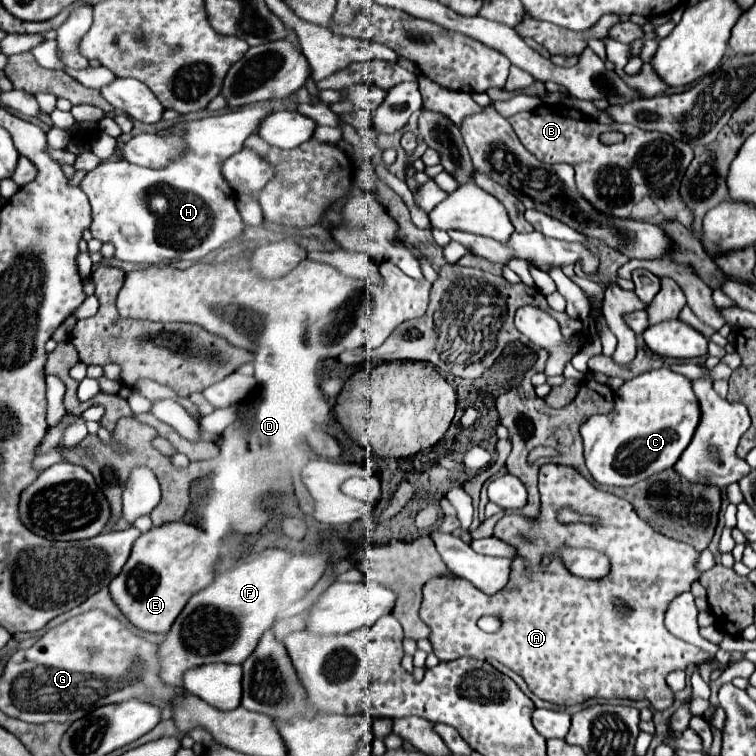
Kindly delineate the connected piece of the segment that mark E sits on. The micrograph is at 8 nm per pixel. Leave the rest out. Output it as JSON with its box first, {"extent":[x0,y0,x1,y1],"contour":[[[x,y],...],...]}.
{"extent":[109,521,223,633],"contour":[[[173,521],[173,523],[165,523],[161,527],[153,527],[151,531],[143,533],[129,555],[129,561],[123,565],[121,573],[109,583],[109,593],[111,599],[115,601],[115,605],[121,609],[121,613],[127,617],[127,621],[131,625],[135,625],[141,631],[147,633],[167,633],[173,625],[173,621],[177,619],[177,615],[183,611],[183,605],[201,589],[205,589],[205,585],[211,583],[213,579],[213,569],[215,563],[219,559],[219,555],[223,553],[223,545],[221,543],[211,543],[211,539],[207,537],[205,531],[183,523],[183,521]]]}

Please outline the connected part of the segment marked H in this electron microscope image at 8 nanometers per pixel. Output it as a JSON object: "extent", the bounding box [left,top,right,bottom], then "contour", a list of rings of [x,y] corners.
{"extent":[81,107,269,263],"contour":[[[245,107],[237,111],[225,111],[199,121],[187,121],[175,129],[161,129],[157,135],[181,137],[185,141],[185,153],[173,163],[161,169],[149,169],[139,165],[127,165],[127,161],[103,161],[99,167],[89,171],[81,181],[81,189],[89,197],[93,209],[93,223],[89,231],[99,241],[111,241],[115,245],[115,257],[133,263],[165,263],[173,259],[199,261],[223,243],[239,237],[245,229],[241,215],[235,207],[235,193],[221,175],[221,165],[233,153],[243,149],[243,141],[255,133],[261,119],[269,113],[263,107]]]}

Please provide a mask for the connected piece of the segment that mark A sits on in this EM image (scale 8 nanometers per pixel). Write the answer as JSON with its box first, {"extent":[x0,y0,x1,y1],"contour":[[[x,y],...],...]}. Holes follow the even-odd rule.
{"extent":[421,463,711,711],"contour":[[[543,463],[543,465],[541,465],[541,471],[539,471],[539,489],[541,489],[541,515],[539,515],[537,521],[527,521],[527,519],[521,517],[521,515],[505,515],[505,517],[501,517],[501,519],[497,521],[497,525],[495,525],[495,535],[497,535],[499,539],[507,541],[509,545],[513,545],[516,551],[516,557],[513,560],[513,571],[511,571],[511,579],[509,579],[509,583],[507,583],[497,595],[487,595],[487,593],[483,593],[481,589],[477,589],[475,585],[469,585],[469,581],[465,581],[465,579],[437,577],[437,579],[431,579],[431,581],[425,585],[425,589],[423,589],[423,605],[421,605],[421,621],[431,629],[429,641],[431,641],[431,645],[433,645],[433,653],[437,655],[439,661],[451,661],[451,659],[457,659],[457,657],[463,657],[463,655],[465,655],[465,657],[475,657],[475,659],[497,659],[499,663],[503,663],[503,665],[507,665],[509,669],[513,669],[515,673],[519,673],[519,675],[527,681],[529,689],[531,689],[537,697],[541,697],[541,699],[545,699],[545,701],[551,701],[551,703],[557,703],[557,705],[577,705],[577,703],[583,703],[583,701],[589,699],[589,697],[605,697],[605,699],[615,699],[615,697],[619,699],[619,697],[621,697],[621,699],[633,699],[633,701],[649,699],[651,705],[653,705],[653,709],[659,709],[659,711],[671,707],[671,703],[673,703],[673,693],[671,693],[671,689],[669,689],[667,683],[665,683],[665,675],[671,673],[671,671],[675,671],[675,669],[685,669],[689,663],[699,665],[699,663],[711,659],[711,657],[709,657],[707,653],[703,653],[701,649],[697,649],[697,647],[693,647],[693,645],[689,645],[689,643],[685,643],[685,641],[679,641],[679,639],[677,639],[675,635],[671,635],[671,633],[667,631],[667,627],[663,625],[663,617],[665,617],[665,609],[667,609],[669,601],[671,601],[677,593],[687,591],[687,589],[691,587],[691,583],[699,577],[697,571],[695,571],[695,557],[697,557],[697,551],[695,551],[689,543],[673,541],[671,537],[665,537],[663,533],[657,533],[647,521],[643,521],[643,519],[637,515],[637,511],[633,509],[633,505],[631,505],[629,501],[625,501],[625,499],[621,499],[621,497],[615,497],[613,493],[595,489],[585,477],[581,477],[581,475],[579,475],[575,469],[571,469],[571,467],[557,465],[557,463]],[[563,507],[571,507],[571,509],[573,509],[575,513],[579,513],[579,515],[597,515],[597,517],[601,519],[601,523],[599,523],[597,527],[591,527],[591,525],[585,525],[585,523],[559,523],[559,521],[557,521],[557,511],[563,509]],[[562,546],[573,548],[586,547],[603,551],[603,553],[609,557],[609,561],[611,561],[609,573],[607,573],[605,577],[601,577],[601,581],[585,581],[585,579],[581,579],[581,577],[573,577],[573,575],[569,573],[569,569],[565,569],[565,565],[563,565],[562,561],[556,559],[554,555],[556,549]],[[544,556],[551,558],[551,562],[547,566],[541,564],[541,560]],[[619,593],[621,593],[621,599],[627,601],[627,603],[633,607],[633,613],[631,613],[631,615],[619,615],[619,613],[615,611],[613,599],[615,599]],[[481,615],[495,615],[495,617],[499,617],[499,621],[501,621],[499,631],[495,631],[495,633],[483,633],[483,631],[477,627],[477,619],[479,619]]]}

